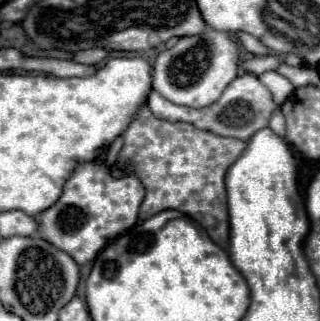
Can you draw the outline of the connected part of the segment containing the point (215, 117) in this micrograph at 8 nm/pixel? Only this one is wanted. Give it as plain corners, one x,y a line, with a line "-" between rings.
243,73
235,81
231,81
231,85
227,85
225,93
221,95
221,99
217,103
209,105
209,107
203,107
203,109
181,107
181,105
175,105
175,103
163,99
157,91
151,91
149,93
149,109
159,119
187,121
187,123
191,123
199,129
213,131
213,133
223,135
223,137
235,137
235,139
241,139
241,141
249,141
253,133
257,133
259,129
269,125
271,115
281,107
273,101
271,91
259,81
259,77
255,77
251,73

